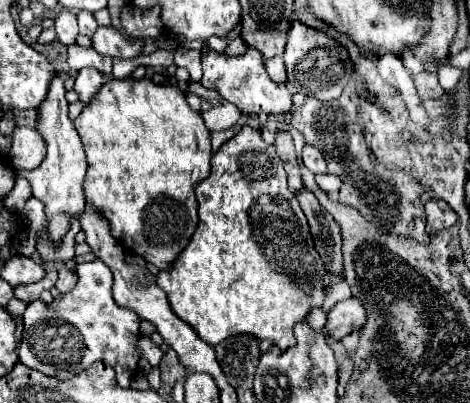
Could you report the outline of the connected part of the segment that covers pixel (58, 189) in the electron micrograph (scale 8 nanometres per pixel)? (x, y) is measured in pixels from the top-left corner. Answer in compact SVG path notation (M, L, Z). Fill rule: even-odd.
M59 76L53 78L53 84L49 86L49 96L45 98L45 104L39 106L39 116L41 122L37 124L37 132L47 142L47 156L43 164L35 170L16 170L16 177L29 180L33 188L33 196L39 198L45 204L45 218L47 218L47 228L45 228L45 238L59 246L67 232L71 230L71 220L79 220L83 210L85 210L85 196L83 196L83 180L87 172L87 162L85 162L85 152L79 140L79 134L73 126L73 122L67 116L67 100L65 100L65 88Z

